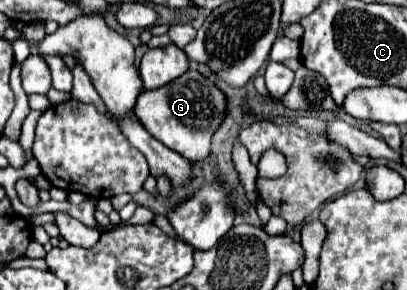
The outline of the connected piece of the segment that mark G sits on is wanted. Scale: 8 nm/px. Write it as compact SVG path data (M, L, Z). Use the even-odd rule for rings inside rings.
M187 71L161 89L143 91L137 97L135 115L145 129L165 147L183 155L189 161L199 161L209 155L209 141L225 115L225 95L199 71Z

